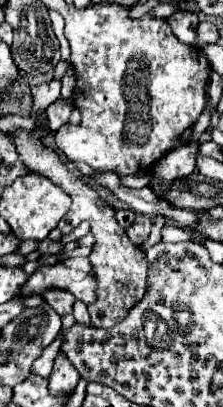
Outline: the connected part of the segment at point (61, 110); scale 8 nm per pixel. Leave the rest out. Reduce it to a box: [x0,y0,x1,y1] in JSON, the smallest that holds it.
[46,98,72,132]

